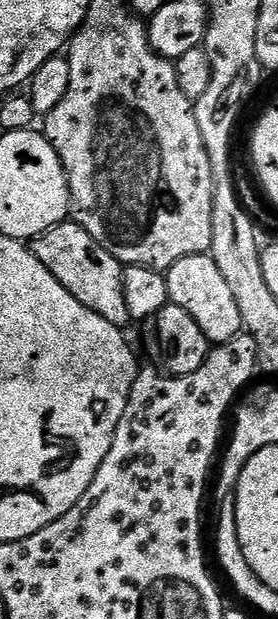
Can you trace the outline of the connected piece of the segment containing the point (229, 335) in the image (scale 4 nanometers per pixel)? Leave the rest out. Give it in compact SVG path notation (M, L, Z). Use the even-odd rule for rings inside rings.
M211 255L182 258L168 268L166 275L169 301L182 306L182 310L186 310L190 318L198 322L202 334L206 334L206 338L213 345L223 346L241 335L245 327L242 314L239 313L230 285L226 278L222 278L222 273L218 271L218 266L212 261Z

